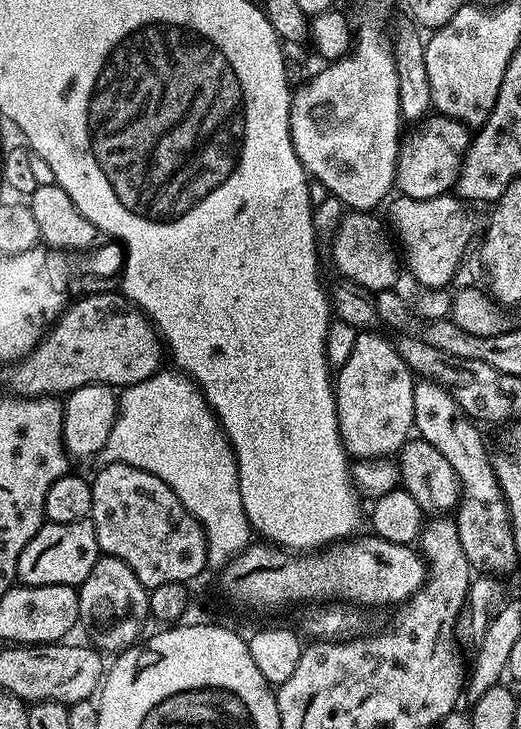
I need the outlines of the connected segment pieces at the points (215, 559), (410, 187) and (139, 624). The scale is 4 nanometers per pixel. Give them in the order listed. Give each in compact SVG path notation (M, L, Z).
M171 371L155 372L150 378L125 387L119 393L116 421L113 422L104 448L95 455L94 460L100 466L134 466L138 470L146 470L146 474L154 474L154 478L162 478L162 482L166 482L166 486L178 494L178 502L182 502L182 506L186 506L186 510L190 510L190 514L202 526L208 547L207 567L223 570L238 554L247 550L254 540L252 527L242 506L242 494L238 490L236 459L230 442L225 438L212 408L204 401L200 389L179 371Z
M439 114L429 115L417 128L420 129L409 140L407 137L400 146L395 183L399 195L430 199L451 193L464 165L464 155L474 139L473 133L468 125Z
M101 555L100 560L94 562L94 570L90 570L90 574L86 574L86 578L79 584L78 591L80 593L80 620L82 624L88 627L93 642L102 651L119 654L124 649L131 648L141 639L140 631L144 628L144 620L149 619L149 589L144 588L142 582L138 582L138 578L134 578L134 570L130 570L130 566L126 566L126 562L122 562L113 556Z

